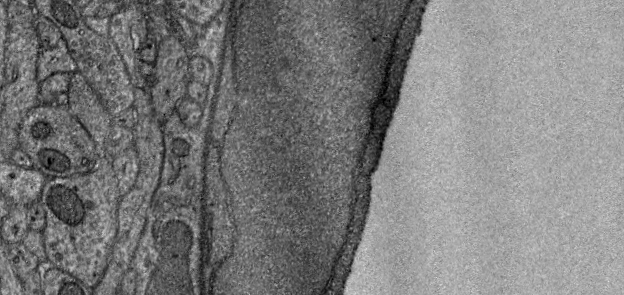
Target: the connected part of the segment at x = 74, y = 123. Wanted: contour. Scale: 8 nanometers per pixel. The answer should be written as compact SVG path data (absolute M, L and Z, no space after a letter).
M40 103L30 109L20 125L19 148L31 158L33 168L48 178L83 175L100 162L95 142L66 104Z

